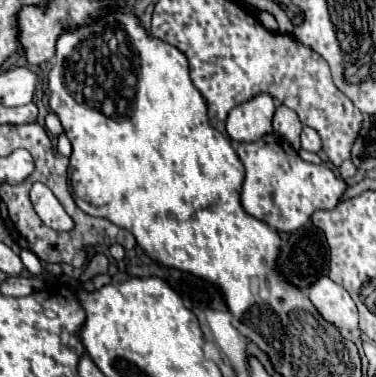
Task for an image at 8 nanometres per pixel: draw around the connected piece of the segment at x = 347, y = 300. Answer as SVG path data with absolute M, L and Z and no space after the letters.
M319 278L309 288L309 300L315 304L319 314L335 324L339 332L355 332L357 324L357 308L347 290L329 278Z

